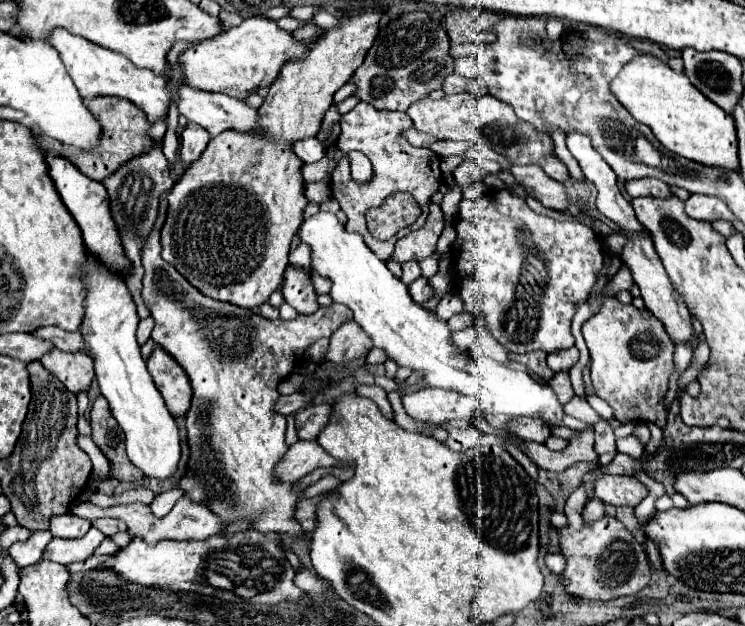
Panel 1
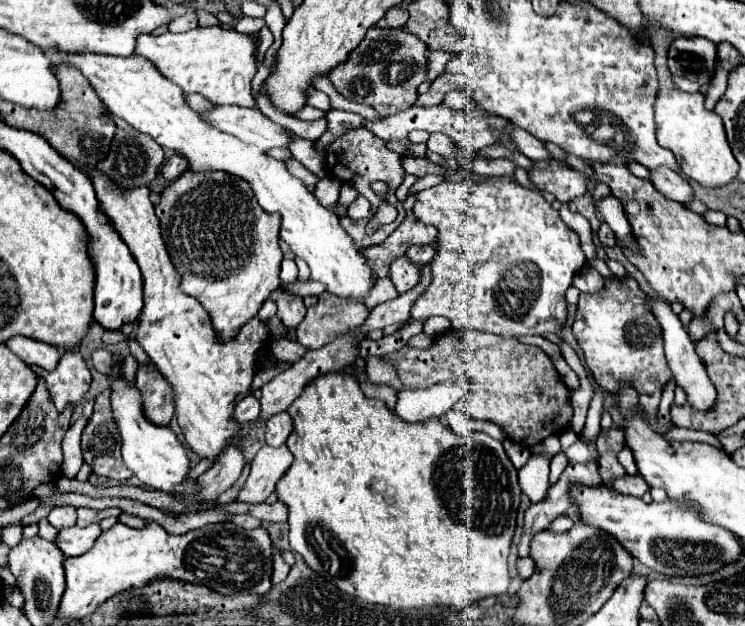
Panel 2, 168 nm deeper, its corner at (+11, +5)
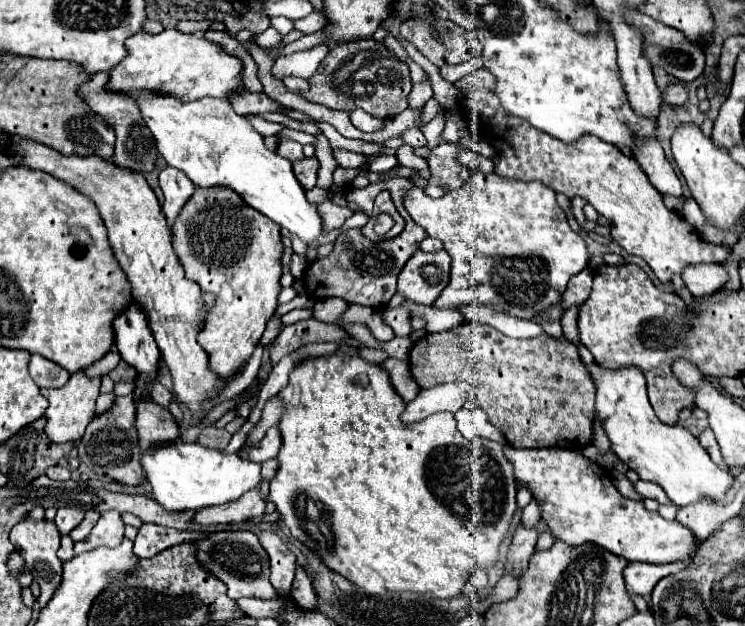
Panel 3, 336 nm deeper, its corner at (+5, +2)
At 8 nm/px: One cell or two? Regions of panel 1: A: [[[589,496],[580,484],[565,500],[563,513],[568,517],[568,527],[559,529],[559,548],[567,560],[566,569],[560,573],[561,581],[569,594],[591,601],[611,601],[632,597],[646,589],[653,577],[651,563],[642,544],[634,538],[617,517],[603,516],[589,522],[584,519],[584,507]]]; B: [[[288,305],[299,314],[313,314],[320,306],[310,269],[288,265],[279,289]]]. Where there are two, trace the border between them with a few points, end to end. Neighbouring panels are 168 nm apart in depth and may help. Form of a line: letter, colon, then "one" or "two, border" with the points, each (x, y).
A: one
B: one

